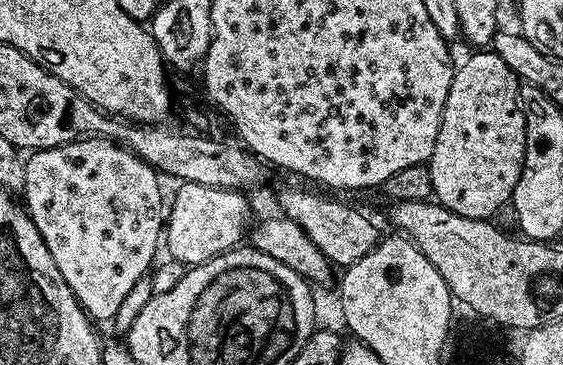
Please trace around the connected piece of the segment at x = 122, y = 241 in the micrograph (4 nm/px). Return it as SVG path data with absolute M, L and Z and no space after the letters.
M82 137L74 143L32 152L24 165L23 206L35 229L39 229L51 257L55 257L63 281L67 281L90 320L113 320L119 313L119 305L123 305L123 297L150 274L158 258L157 247L159 251L163 239L162 180L158 172L125 147L100 137Z

